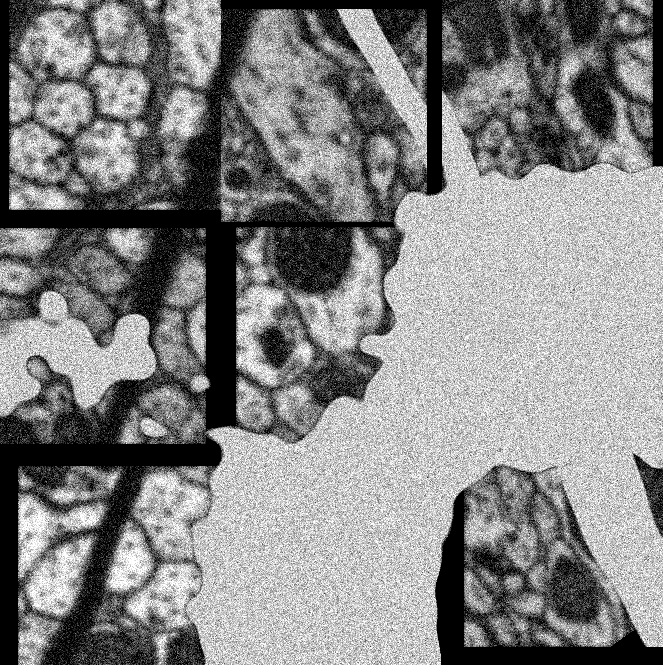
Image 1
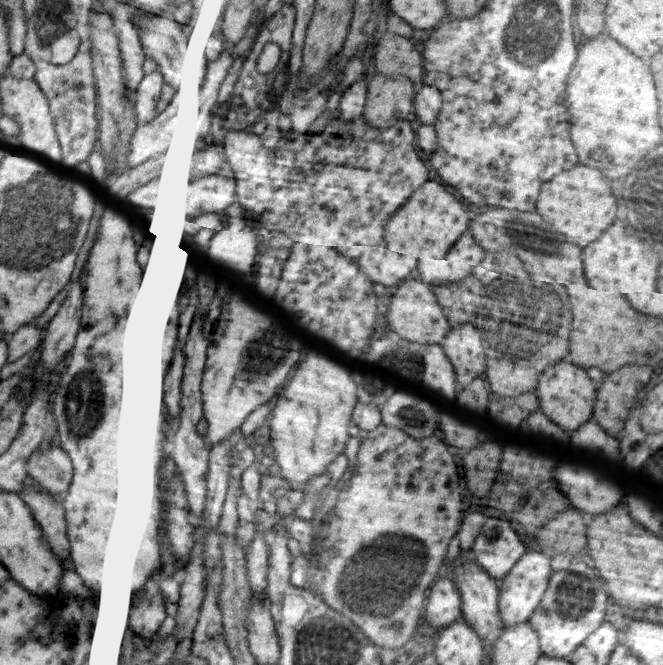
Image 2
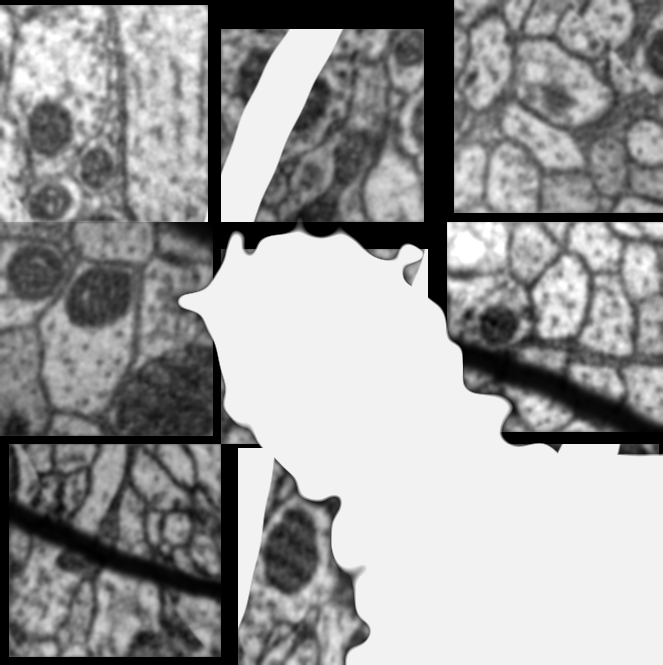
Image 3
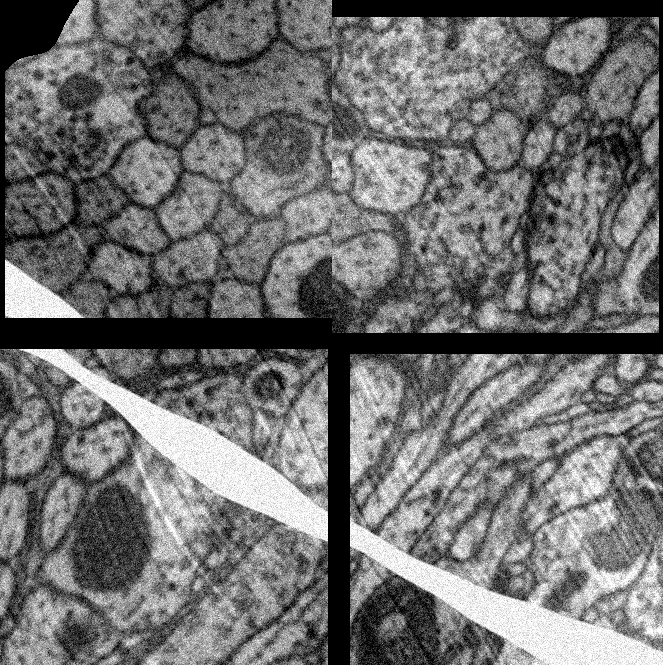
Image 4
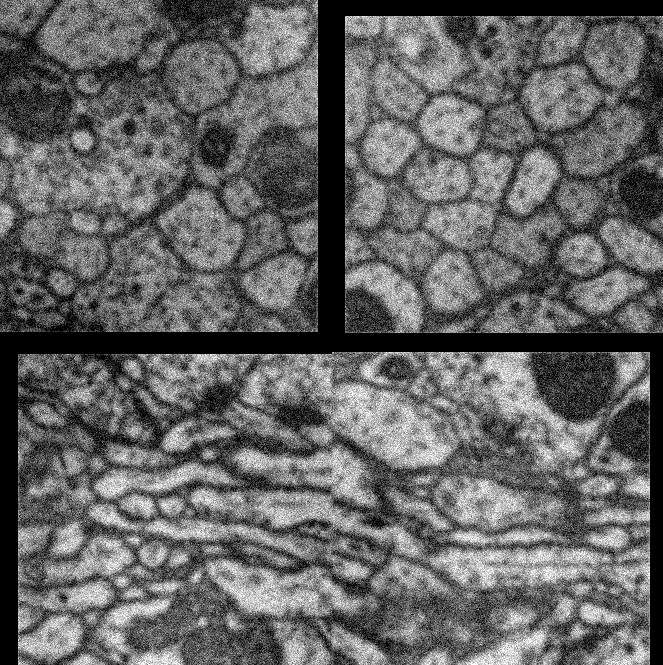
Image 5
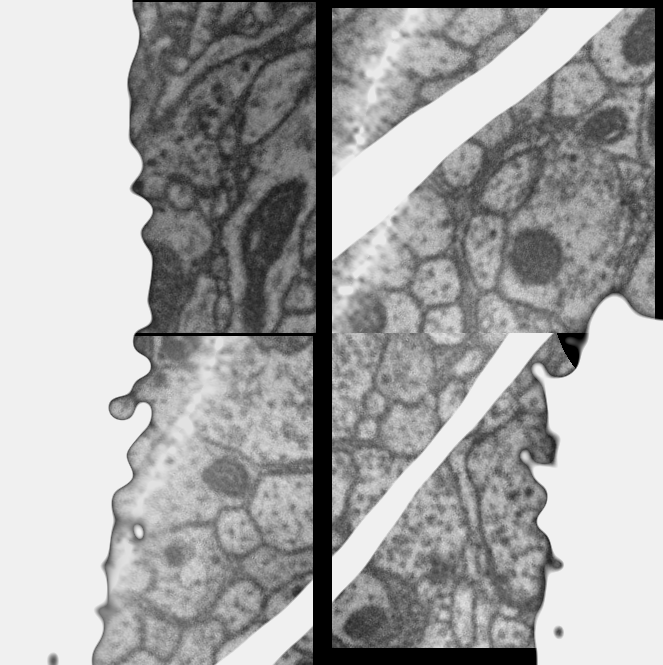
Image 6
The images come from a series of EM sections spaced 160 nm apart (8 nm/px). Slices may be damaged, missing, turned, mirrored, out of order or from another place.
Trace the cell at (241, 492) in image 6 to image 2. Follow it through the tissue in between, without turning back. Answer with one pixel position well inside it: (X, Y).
(602, 330)

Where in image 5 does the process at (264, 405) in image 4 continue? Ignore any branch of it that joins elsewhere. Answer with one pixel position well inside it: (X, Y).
(394, 368)

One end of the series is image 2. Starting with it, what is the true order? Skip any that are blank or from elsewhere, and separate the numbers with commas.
2, 5, 4, 6, 1, 3

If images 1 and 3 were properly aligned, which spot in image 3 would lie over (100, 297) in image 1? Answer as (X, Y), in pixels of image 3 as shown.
(586, 182)

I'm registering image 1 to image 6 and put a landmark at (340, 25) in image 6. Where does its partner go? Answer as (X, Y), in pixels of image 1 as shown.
(20, 307)

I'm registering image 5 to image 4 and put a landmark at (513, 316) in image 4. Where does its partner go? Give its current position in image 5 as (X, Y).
(191, 437)

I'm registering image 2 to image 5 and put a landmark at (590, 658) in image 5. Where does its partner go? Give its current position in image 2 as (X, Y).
(62, 623)

